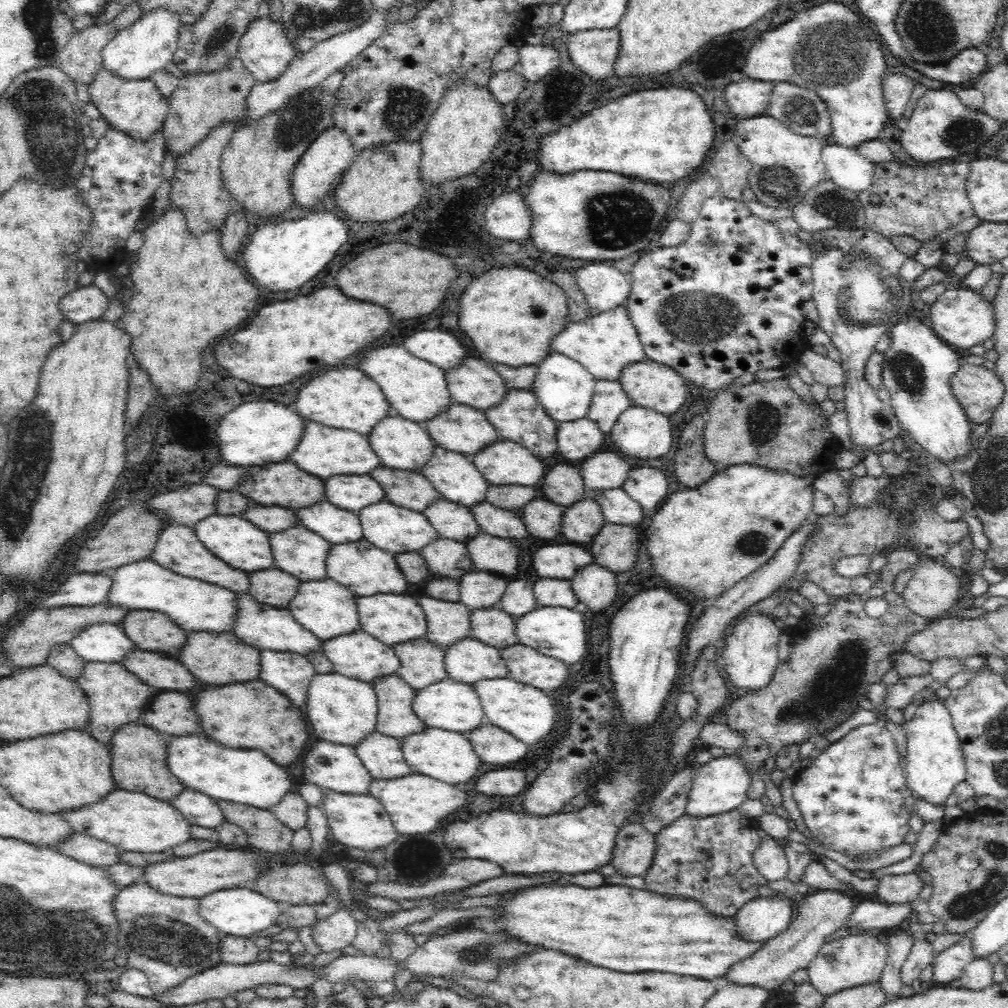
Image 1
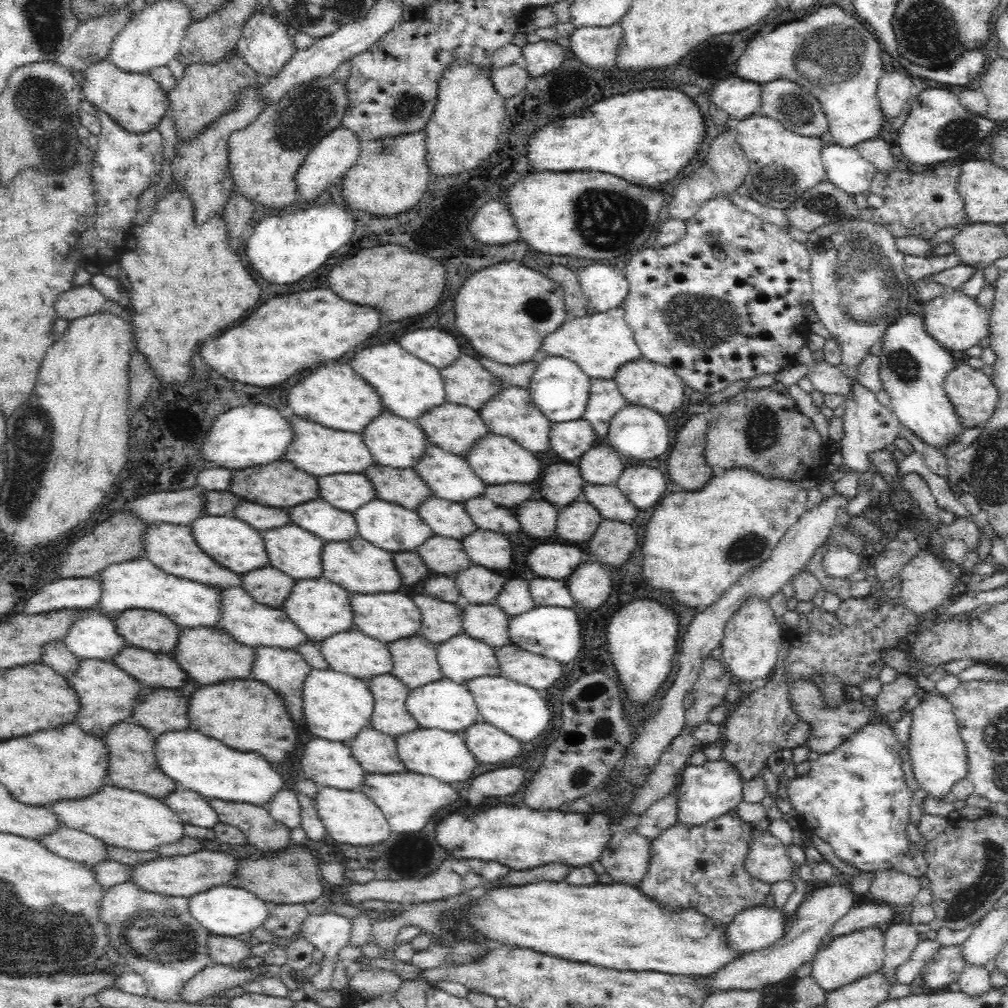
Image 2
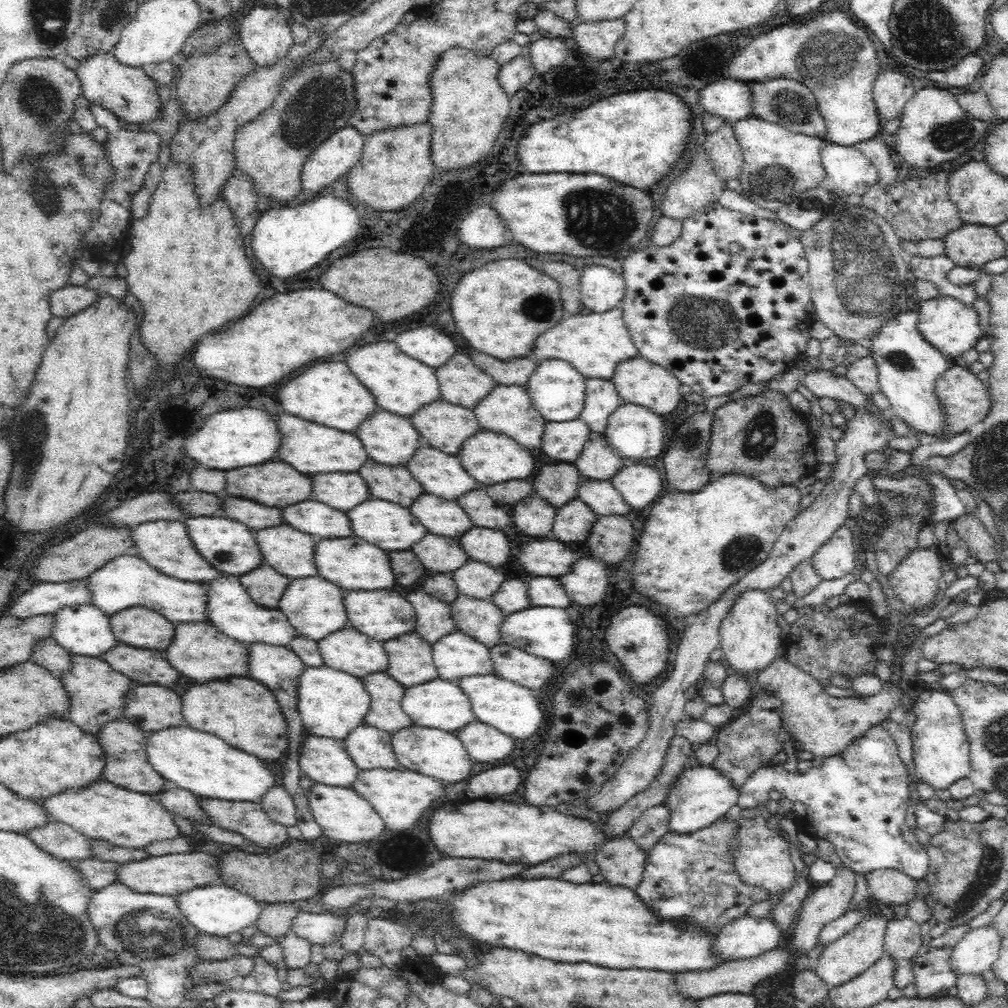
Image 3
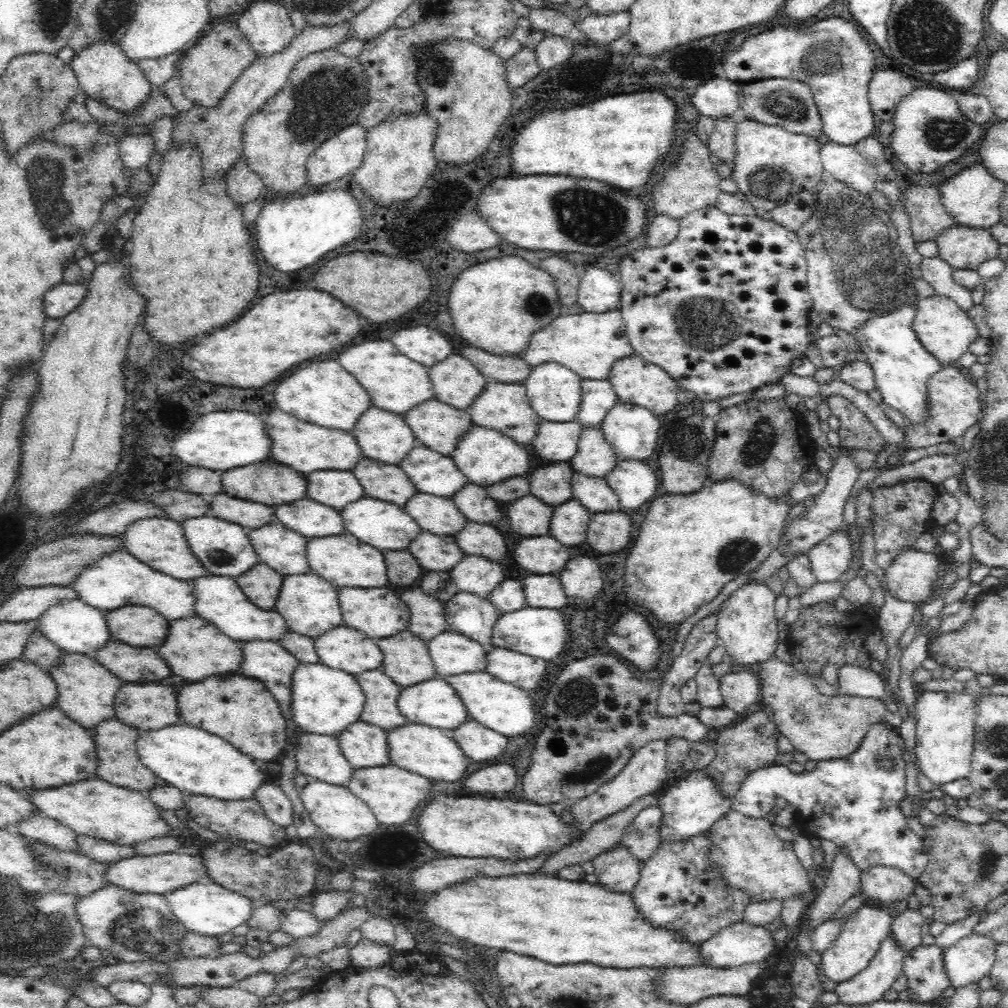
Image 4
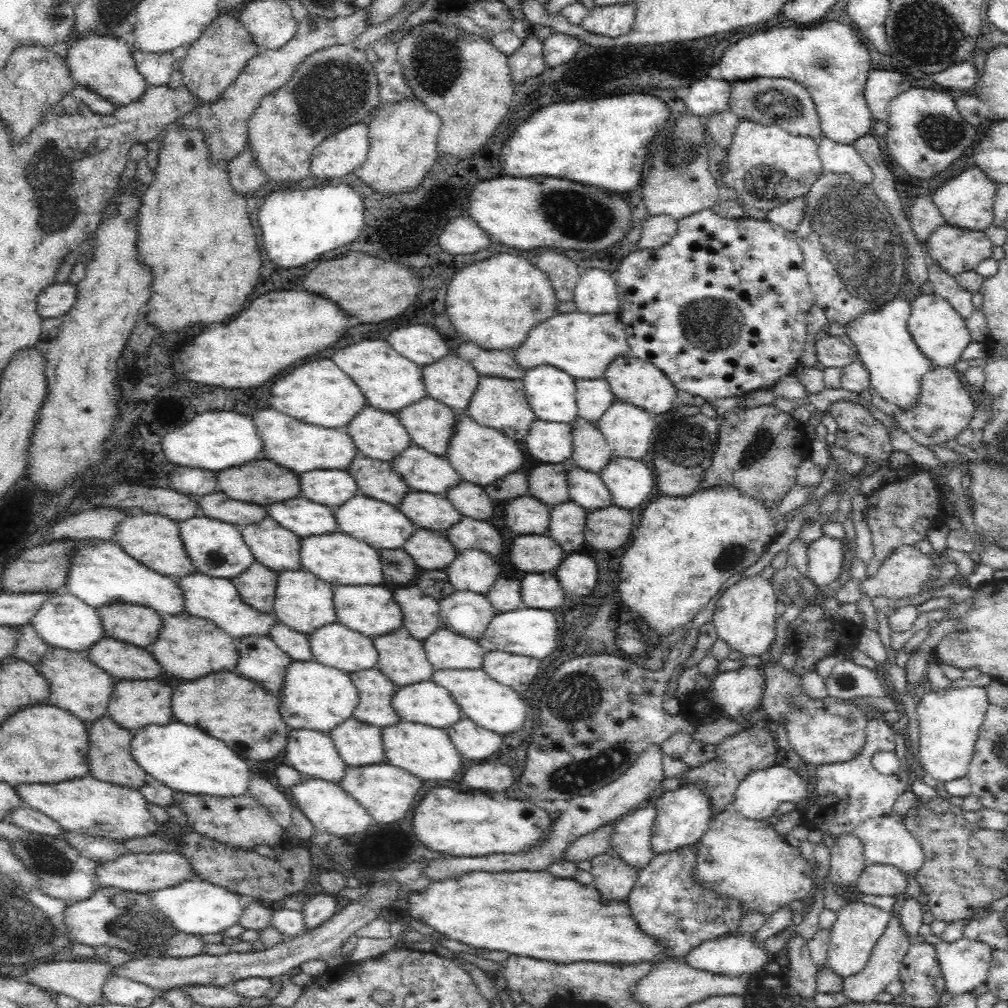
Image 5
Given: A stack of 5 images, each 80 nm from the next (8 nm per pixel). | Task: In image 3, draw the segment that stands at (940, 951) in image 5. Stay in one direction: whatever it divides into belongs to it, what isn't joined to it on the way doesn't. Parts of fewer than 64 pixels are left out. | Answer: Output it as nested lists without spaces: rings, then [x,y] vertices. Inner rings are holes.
[[[991,923],[972,929],[951,948],[948,957],[950,970],[957,978],[970,975],[981,977],[999,957],[1001,942]]]

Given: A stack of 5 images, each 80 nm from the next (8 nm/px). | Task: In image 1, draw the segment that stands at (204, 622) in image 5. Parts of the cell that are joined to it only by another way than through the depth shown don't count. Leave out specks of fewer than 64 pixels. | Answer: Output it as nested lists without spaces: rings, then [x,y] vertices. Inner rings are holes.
[[[185,631],[184,646],[182,646],[178,658],[200,682],[218,686],[218,684],[258,679],[259,651],[256,647],[248,646],[238,640],[231,631]]]

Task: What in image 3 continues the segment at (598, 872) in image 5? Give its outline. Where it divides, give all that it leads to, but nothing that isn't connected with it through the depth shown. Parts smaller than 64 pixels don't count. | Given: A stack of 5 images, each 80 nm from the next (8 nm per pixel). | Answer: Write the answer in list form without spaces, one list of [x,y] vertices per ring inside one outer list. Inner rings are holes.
[[[625,835],[600,844],[592,856],[605,884],[632,891],[642,881],[645,858],[646,854],[642,854]]]

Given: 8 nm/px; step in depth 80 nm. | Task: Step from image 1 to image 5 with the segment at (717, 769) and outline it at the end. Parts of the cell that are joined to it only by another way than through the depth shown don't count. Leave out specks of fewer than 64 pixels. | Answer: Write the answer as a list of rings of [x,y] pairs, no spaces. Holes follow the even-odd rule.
[[[685,787],[673,792],[665,792],[656,802],[656,816],[651,826],[650,846],[653,856],[660,856],[666,852],[676,852],[690,844],[697,843],[708,829],[712,818],[710,802],[702,795],[700,789]]]

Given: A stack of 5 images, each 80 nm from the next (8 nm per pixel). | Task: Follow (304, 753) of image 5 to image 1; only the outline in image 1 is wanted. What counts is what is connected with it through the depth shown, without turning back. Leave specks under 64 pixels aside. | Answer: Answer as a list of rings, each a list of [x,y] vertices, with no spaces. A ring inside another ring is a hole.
[[[326,740],[314,742],[308,754],[304,756],[304,776],[311,784],[324,791],[338,791],[351,795],[367,794],[372,778],[350,746],[332,744]]]

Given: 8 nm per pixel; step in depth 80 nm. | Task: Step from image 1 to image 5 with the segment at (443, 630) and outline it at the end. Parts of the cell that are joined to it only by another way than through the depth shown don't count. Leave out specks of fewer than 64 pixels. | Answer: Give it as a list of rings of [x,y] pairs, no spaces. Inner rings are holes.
[[[415,584],[393,588],[393,599],[402,610],[403,626],[414,638],[423,641],[442,626],[437,600],[423,595]]]

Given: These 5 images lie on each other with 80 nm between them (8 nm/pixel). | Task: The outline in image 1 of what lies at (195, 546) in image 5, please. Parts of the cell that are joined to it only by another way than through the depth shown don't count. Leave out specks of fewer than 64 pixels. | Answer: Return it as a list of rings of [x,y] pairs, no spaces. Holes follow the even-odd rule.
[[[210,515],[199,520],[194,526],[195,534],[208,551],[234,570],[249,574],[274,567],[274,559],[270,554],[270,544],[268,544],[268,538],[264,536],[264,532],[258,530],[256,526],[252,526],[249,520],[242,520],[238,516],[240,515]]]

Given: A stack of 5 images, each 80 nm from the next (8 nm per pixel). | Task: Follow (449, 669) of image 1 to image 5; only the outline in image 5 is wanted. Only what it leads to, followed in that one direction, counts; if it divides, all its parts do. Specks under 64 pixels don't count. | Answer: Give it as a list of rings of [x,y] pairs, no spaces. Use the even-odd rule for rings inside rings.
[[[441,626],[422,641],[427,659],[438,669],[480,669],[485,650],[474,640]]]

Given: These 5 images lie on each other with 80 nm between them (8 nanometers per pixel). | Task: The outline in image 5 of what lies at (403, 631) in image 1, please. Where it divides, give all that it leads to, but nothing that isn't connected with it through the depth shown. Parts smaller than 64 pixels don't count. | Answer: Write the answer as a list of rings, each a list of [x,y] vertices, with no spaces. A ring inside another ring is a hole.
[[[345,585],[332,586],[333,605],[337,621],[364,636],[375,637],[392,632],[403,626],[403,613],[399,604],[393,599],[393,588],[382,585]]]

